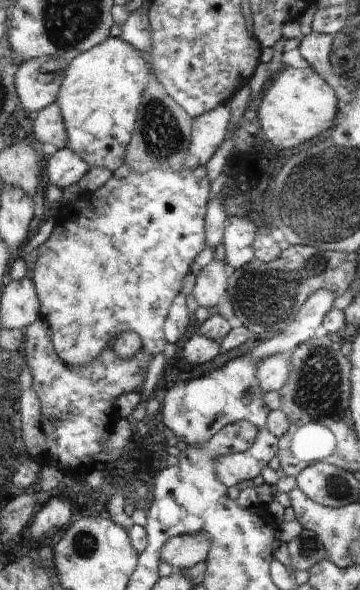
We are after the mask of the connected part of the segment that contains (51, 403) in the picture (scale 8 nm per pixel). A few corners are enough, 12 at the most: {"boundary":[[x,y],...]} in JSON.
{"boundary":[[46,319],[22,354],[41,400],[46,465],[90,474],[154,356],[114,345],[78,368]]}

